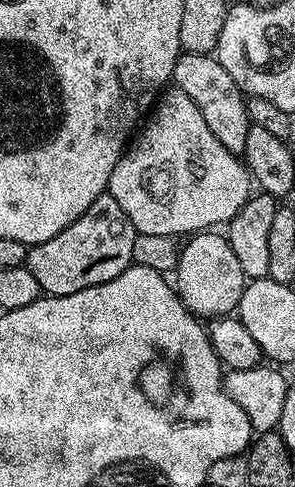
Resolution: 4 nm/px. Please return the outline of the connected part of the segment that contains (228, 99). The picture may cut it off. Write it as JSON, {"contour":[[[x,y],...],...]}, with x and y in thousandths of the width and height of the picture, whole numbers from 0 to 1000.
{"contour":[[[610,109],[600,131],[586,140],[586,168],[603,183],[627,189],[668,214],[681,238],[695,238],[695,255],[708,255],[722,279],[776,304],[783,316],[820,318],[831,285],[844,281],[851,248],[837,244],[837,201],[807,172],[749,140],[739,119],[715,111]]]}

